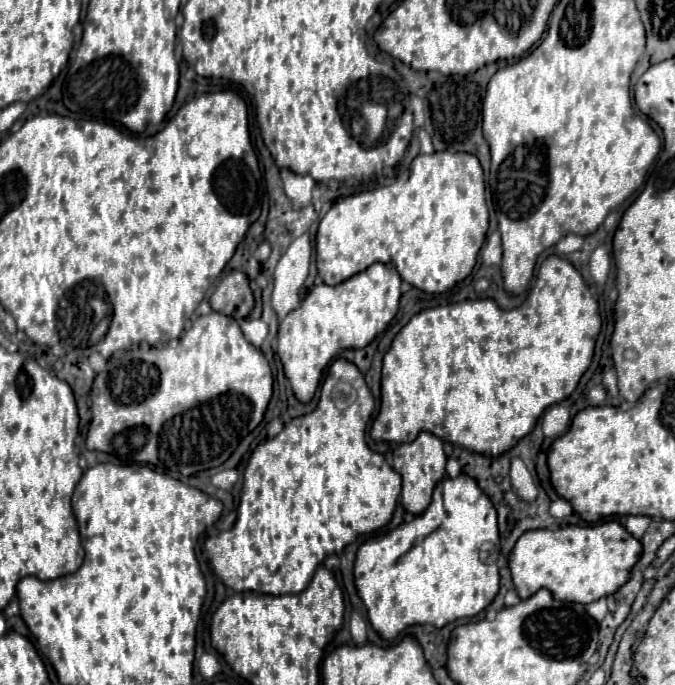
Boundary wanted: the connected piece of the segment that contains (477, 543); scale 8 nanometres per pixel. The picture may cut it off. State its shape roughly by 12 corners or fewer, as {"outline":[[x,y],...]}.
{"outline":[[468,475],[356,553],[370,625],[442,629],[498,593],[496,509]]}

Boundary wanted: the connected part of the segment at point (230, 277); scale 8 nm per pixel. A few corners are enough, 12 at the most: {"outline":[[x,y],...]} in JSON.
{"outline":[[230,271],[210,295],[214,311],[246,319],[254,307],[248,277]]}

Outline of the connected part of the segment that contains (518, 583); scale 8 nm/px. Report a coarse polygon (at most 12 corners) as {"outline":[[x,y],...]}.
{"outline":[[620,523],[526,531],[508,565],[522,599],[592,603],[630,581]]}

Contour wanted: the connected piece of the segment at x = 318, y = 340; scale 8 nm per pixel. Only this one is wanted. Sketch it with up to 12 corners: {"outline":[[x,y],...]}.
{"outline":[[376,263],[316,285],[278,329],[298,401],[394,319],[400,277]]}

